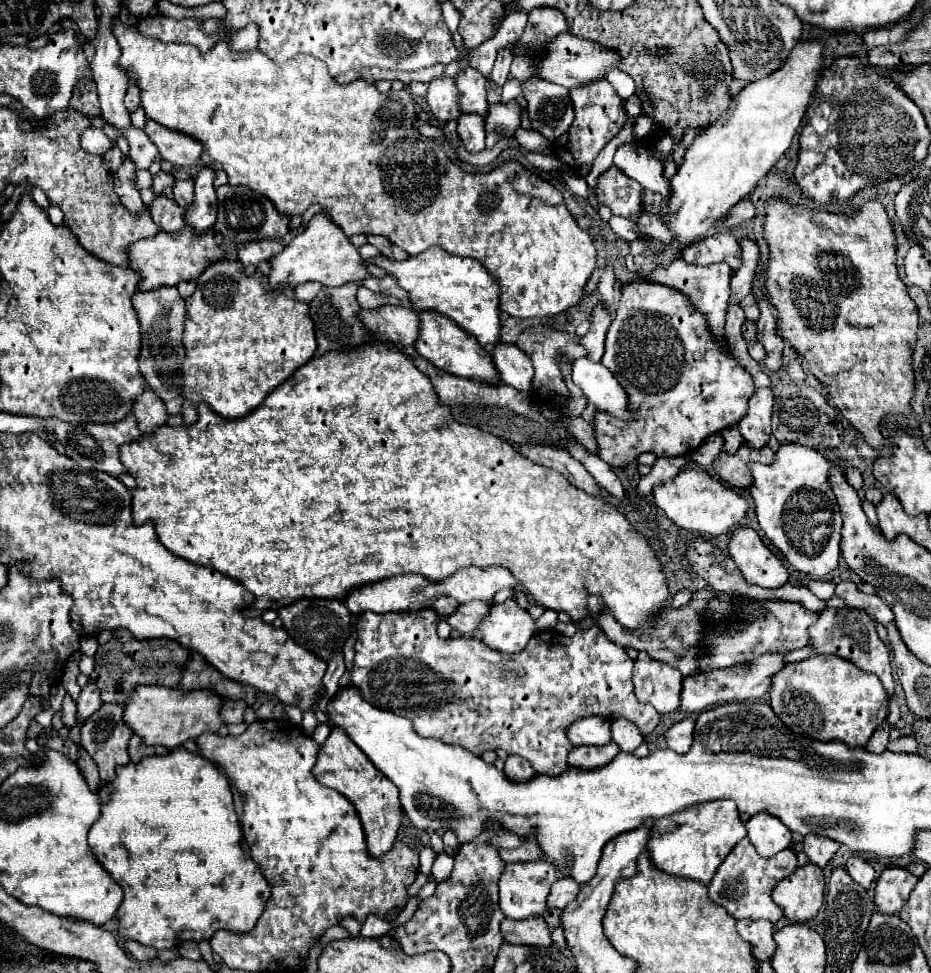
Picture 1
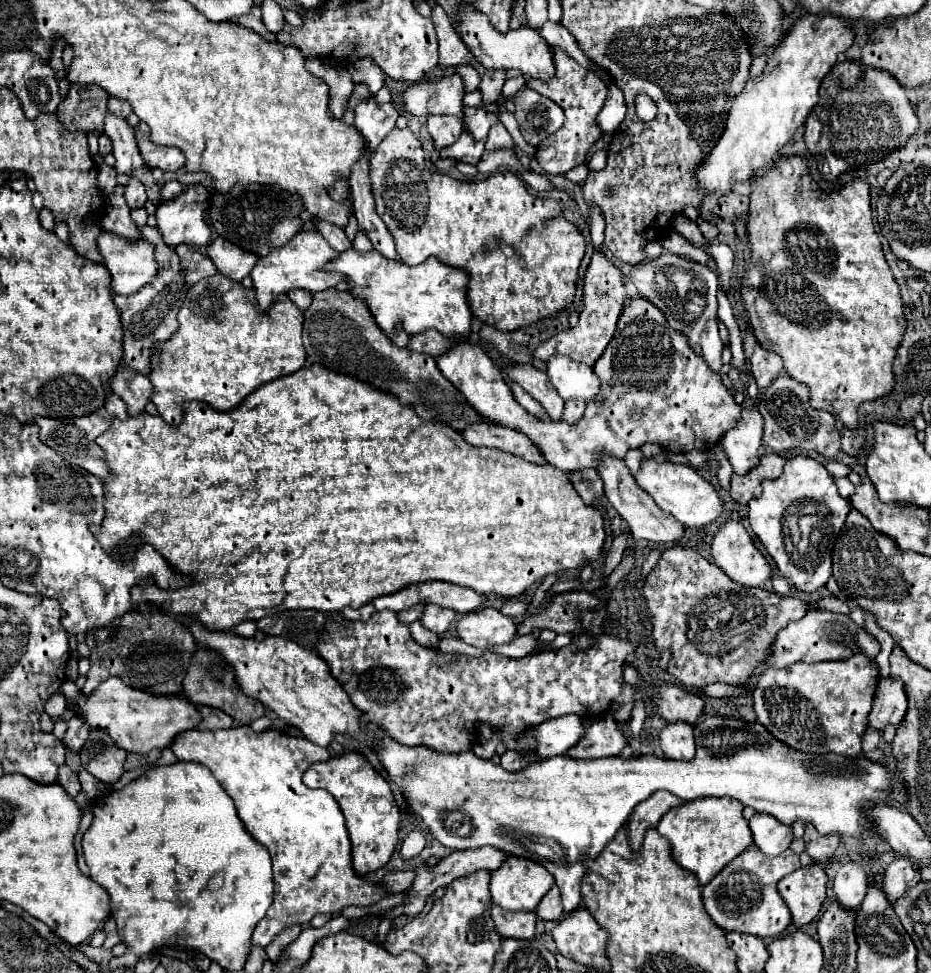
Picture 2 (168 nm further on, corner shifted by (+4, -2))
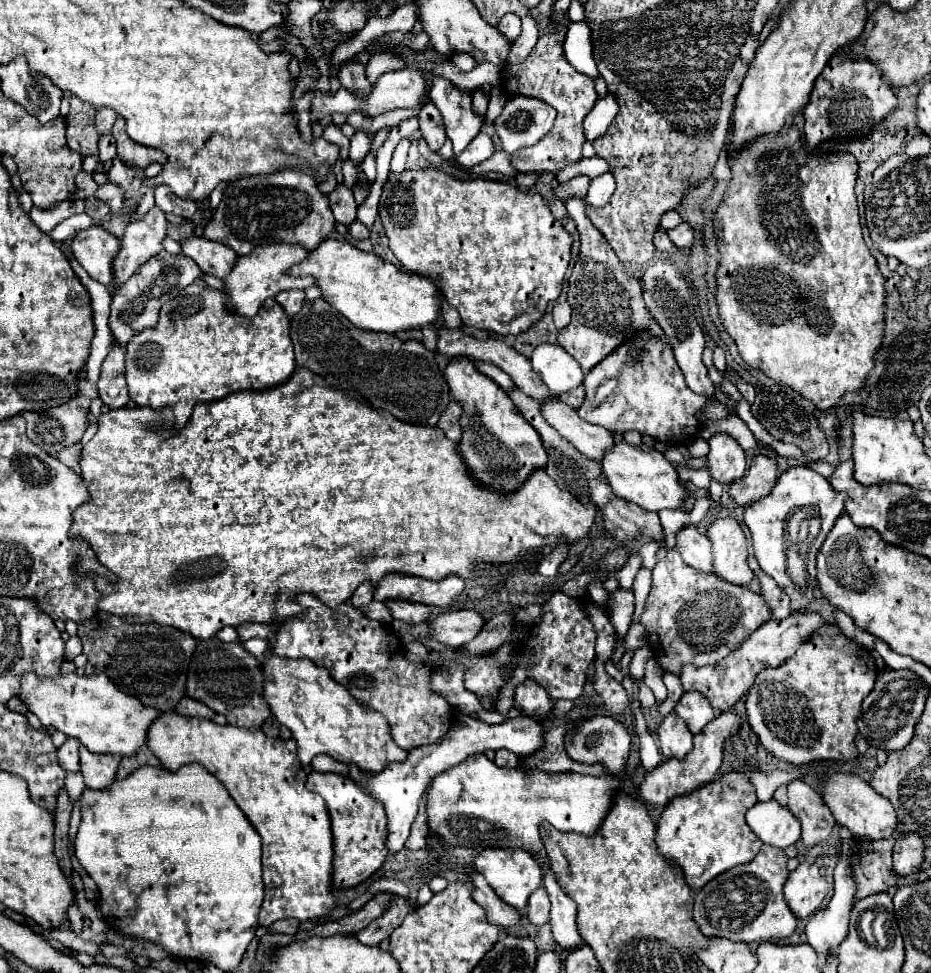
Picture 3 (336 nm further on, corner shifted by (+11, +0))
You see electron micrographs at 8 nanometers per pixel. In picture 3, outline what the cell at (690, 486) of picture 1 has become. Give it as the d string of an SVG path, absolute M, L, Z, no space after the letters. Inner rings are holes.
M625 441L617 443L605 455L603 471L605 471L605 477L615 495L619 495L625 501L631 501L647 511L659 513L661 509L683 509L687 499L691 497L687 487L681 485L681 479L675 473L673 465L663 457L663 453L659 453L655 447L649 447L649 445L631 447Z

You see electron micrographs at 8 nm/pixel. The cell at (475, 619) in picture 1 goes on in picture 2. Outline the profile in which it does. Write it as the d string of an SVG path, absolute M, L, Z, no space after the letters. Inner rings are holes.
M424 605L424 611L422 611L422 617L420 617L420 623L436 633L436 635L442 635L450 623L456 619L456 613L446 609L446 607L438 607L438 605Z

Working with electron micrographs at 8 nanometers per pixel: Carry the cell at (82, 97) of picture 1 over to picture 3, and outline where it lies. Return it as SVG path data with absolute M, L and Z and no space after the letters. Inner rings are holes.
M71 97L71 109L65 117L67 123L67 145L73 151L79 151L81 155L93 155L97 153L97 127L95 127L95 113L97 109L91 109L85 101L79 101L79 97Z

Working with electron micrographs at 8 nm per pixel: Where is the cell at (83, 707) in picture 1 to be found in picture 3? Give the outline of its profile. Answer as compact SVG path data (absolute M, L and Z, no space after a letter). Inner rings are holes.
M67 737L67 741L57 749L57 757L65 771L79 771L79 741Z

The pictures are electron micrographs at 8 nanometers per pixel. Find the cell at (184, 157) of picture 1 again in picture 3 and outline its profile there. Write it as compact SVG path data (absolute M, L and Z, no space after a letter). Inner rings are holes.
M123 119L115 121L111 133L113 133L115 141L117 141L117 155L125 163L131 163L131 165L141 167L141 169L145 169L151 163L165 165L165 161L167 161L165 153L159 153L159 149L151 149L151 147L145 147L145 145L139 145L139 143L135 143L135 141L131 141L127 137L127 133L125 133L125 121Z

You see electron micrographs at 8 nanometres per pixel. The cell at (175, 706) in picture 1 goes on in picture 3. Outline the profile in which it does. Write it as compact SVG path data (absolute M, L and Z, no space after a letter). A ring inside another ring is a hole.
M29 673L21 679L19 699L39 717L41 725L55 727L67 737L79 739L91 753L133 755L147 743L147 729L161 715L159 709L147 709L147 705L135 701L135 697L119 691L105 673L93 677L71 673L53 679L39 679Z

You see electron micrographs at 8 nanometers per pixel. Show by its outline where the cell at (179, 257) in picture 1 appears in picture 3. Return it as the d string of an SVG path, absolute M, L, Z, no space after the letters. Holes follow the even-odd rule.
M93 225L79 231L71 241L71 251L81 267L101 285L111 287L115 283L115 275L111 263L119 253L119 239L101 227Z

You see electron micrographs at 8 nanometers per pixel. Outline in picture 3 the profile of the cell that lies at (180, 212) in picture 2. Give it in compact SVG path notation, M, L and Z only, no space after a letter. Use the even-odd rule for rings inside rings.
M153 207L143 219L133 221L125 235L121 237L121 251L113 263L115 285L109 289L117 289L125 283L139 265L143 265L149 257L157 255L163 249L163 239L167 237L169 221L159 207Z

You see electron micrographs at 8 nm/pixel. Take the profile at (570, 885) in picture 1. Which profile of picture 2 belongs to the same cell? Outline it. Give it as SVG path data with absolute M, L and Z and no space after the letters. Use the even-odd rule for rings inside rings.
M552 887L536 907L536 915L544 921L556 921L562 915L562 903L558 899L558 887Z

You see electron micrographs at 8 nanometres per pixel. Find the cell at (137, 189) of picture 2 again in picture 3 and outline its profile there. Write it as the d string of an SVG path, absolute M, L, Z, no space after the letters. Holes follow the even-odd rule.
M111 183L101 185L99 191L95 193L95 197L105 201L111 211L123 211L125 209L125 195L123 195L123 189L119 189L119 185L111 185Z

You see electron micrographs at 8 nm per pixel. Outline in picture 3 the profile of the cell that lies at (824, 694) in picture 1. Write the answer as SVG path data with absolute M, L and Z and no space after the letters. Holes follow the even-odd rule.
M825 625L825 627L821 629L819 635L815 635L809 643L801 645L801 647L797 649L797 653L795 653L793 657L789 657L783 665L779 665L779 667L775 667L775 669L763 669L763 671L757 675L753 687L749 689L749 693L747 693L747 701L745 701L749 727L751 727L753 733L759 737L759 743L765 747L767 753L771 753L773 757L777 757L777 759L781 759L781 761L785 761L785 763L791 763L791 765L803 765L803 763L809 763L809 761L815 761L815 759L851 761L851 759L855 759L855 757L859 755L857 749L855 749L855 743L853 743L853 739L855 739L855 735L857 735L857 723L855 723L855 721L857 721L857 717L859 717L863 697L869 695L869 691L871 691L873 685L875 685L878 669L873 655L871 655L867 649L863 649L859 643L847 639L843 633L823 633L823 631L839 631L839 629L837 629L835 625Z

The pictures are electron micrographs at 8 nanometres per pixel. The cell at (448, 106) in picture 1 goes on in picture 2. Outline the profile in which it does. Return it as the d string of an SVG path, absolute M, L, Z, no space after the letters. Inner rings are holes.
M436 115L426 121L428 133L434 139L434 147L440 151L444 147L450 147L454 141L458 141L462 133L462 121L448 117L448 115Z

